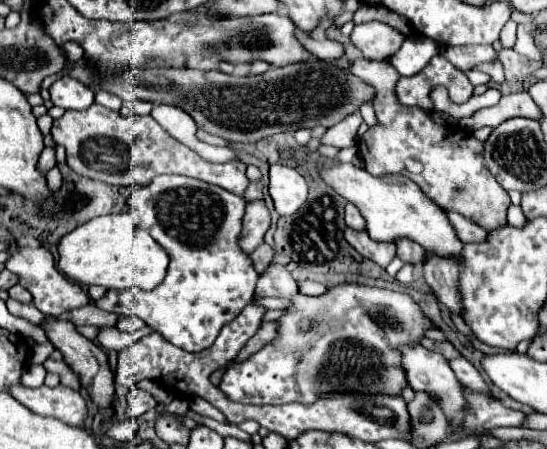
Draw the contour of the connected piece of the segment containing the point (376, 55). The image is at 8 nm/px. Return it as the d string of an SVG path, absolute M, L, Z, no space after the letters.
M381 21L359 23L351 33L351 43L363 53L365 59L373 61L383 61L385 57L393 55L403 41L405 35L401 31Z

